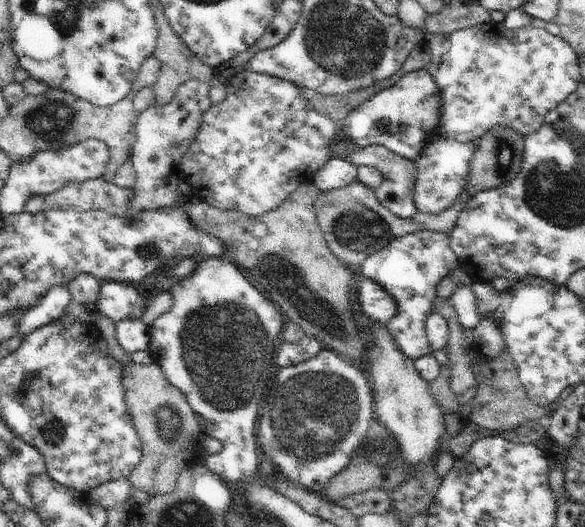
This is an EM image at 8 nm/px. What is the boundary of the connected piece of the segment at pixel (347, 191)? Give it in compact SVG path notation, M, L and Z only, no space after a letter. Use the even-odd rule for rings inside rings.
M353 181L343 189L333 189L333 191L320 192L320 195L315 200L315 213L317 223L325 241L331 250L331 253L346 266L361 265L370 255L381 251L383 247L395 236L401 237L407 233L415 232L417 229L434 231L437 233L445 233L450 235L457 222L458 215L470 198L469 193L463 189L459 193L459 197L453 201L449 209L441 211L441 213L421 213L411 217L411 219L403 219L397 217L393 211L389 211L387 207L379 203L376 197L376 192L369 187L365 187L358 181ZM359 229L359 231L353 231ZM347 245L365 245L367 249L359 251Z

